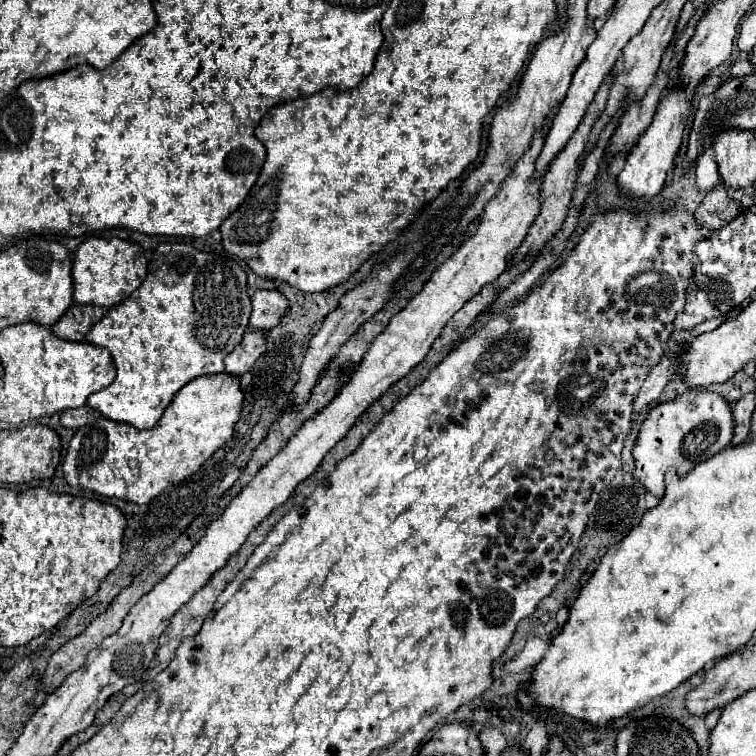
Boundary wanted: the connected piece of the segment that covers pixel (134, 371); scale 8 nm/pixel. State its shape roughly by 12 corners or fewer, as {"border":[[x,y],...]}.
{"border":[[160,244],[144,284],[86,334],[116,380],[88,406],[150,430],[224,372],[246,272]]}

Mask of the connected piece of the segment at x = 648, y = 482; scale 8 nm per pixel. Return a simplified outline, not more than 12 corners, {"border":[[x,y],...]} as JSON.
{"border":[[690,390],[654,406],[634,446],[634,478],[664,494],[724,450],[732,406]]}

